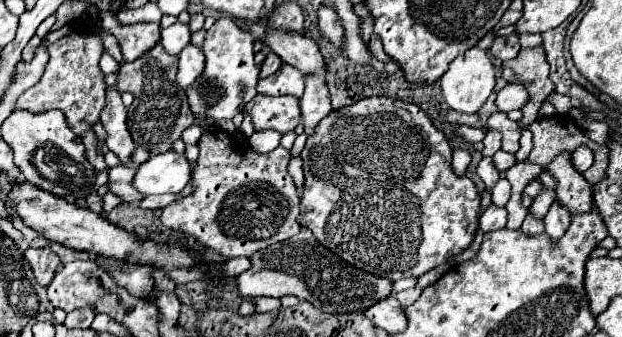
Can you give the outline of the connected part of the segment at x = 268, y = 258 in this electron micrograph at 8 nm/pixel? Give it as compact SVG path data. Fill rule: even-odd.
M301 228L301 232L285 242L277 242L265 250L259 250L251 256L253 268L245 270L237 276L237 288L243 298L247 296L297 296L299 300L307 300L319 310L327 314L347 314L347 312L365 312L367 308L387 298L393 292L393 282L389 278L379 278L367 274L337 254L329 252L321 246L309 228ZM389 284L391 288L387 288Z

